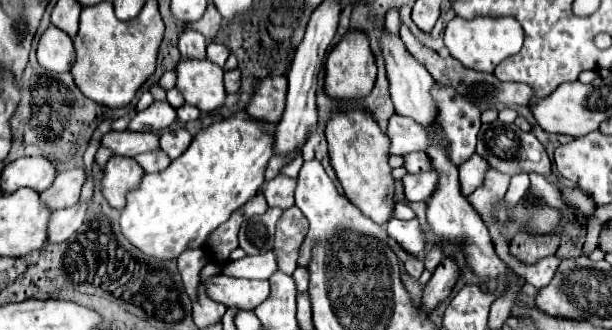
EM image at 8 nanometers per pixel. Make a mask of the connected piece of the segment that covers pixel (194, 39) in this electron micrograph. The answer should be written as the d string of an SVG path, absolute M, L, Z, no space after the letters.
M185 29L179 37L179 51L183 59L205 59L207 41L201 33L193 29Z

